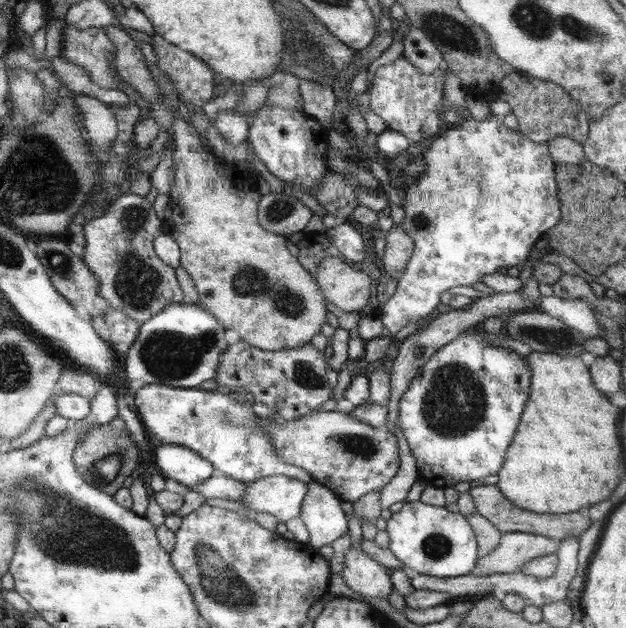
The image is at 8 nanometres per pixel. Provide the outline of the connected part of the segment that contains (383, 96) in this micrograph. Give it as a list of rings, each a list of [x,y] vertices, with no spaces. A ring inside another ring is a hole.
[[[401,55],[375,71],[372,85],[367,90],[370,95],[370,109],[385,121],[387,129],[402,133],[410,138],[411,143],[425,139],[425,135],[441,135],[443,131],[439,127],[439,113],[443,109],[445,70],[439,67],[433,73],[423,73],[409,58]]]

